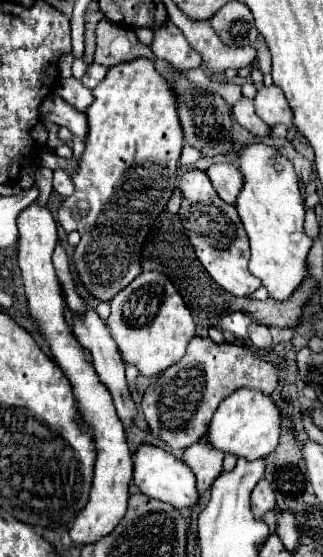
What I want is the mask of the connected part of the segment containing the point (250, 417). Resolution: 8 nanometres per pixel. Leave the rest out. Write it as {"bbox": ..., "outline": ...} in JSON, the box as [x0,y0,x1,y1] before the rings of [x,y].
{"bbox":[207,388,281,460],"outline":[[[237,388],[217,408],[209,426],[207,440],[211,442],[211,446],[215,446],[217,450],[223,450],[225,454],[257,460],[257,458],[265,458],[277,448],[279,432],[281,432],[281,412],[273,396],[253,388]]]}

